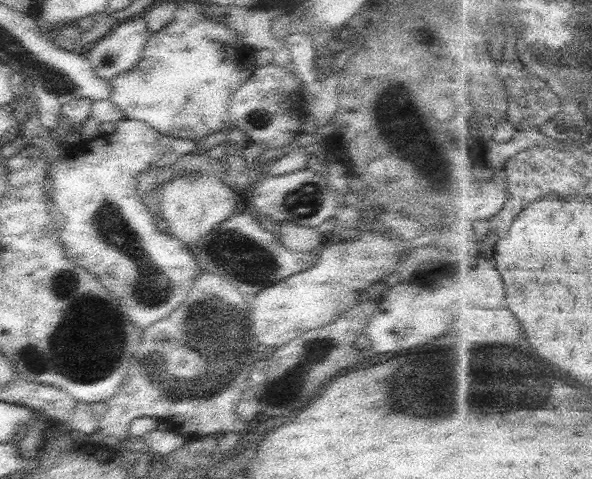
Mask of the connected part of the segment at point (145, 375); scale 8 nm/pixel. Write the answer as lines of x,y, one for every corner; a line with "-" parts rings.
208,271
200,274
192,286
192,292
178,308
142,331
142,340
130,362
127,376
114,397
106,402
105,414
99,417
98,433
124,441
129,437
130,424
141,416
167,418
176,429
186,429
186,439
189,441
222,432
244,432
248,424
238,415
237,405
240,394
250,386
248,378
252,364
258,362
256,358
264,350
264,345
256,342
252,336
248,302
250,300
246,300
224,276

